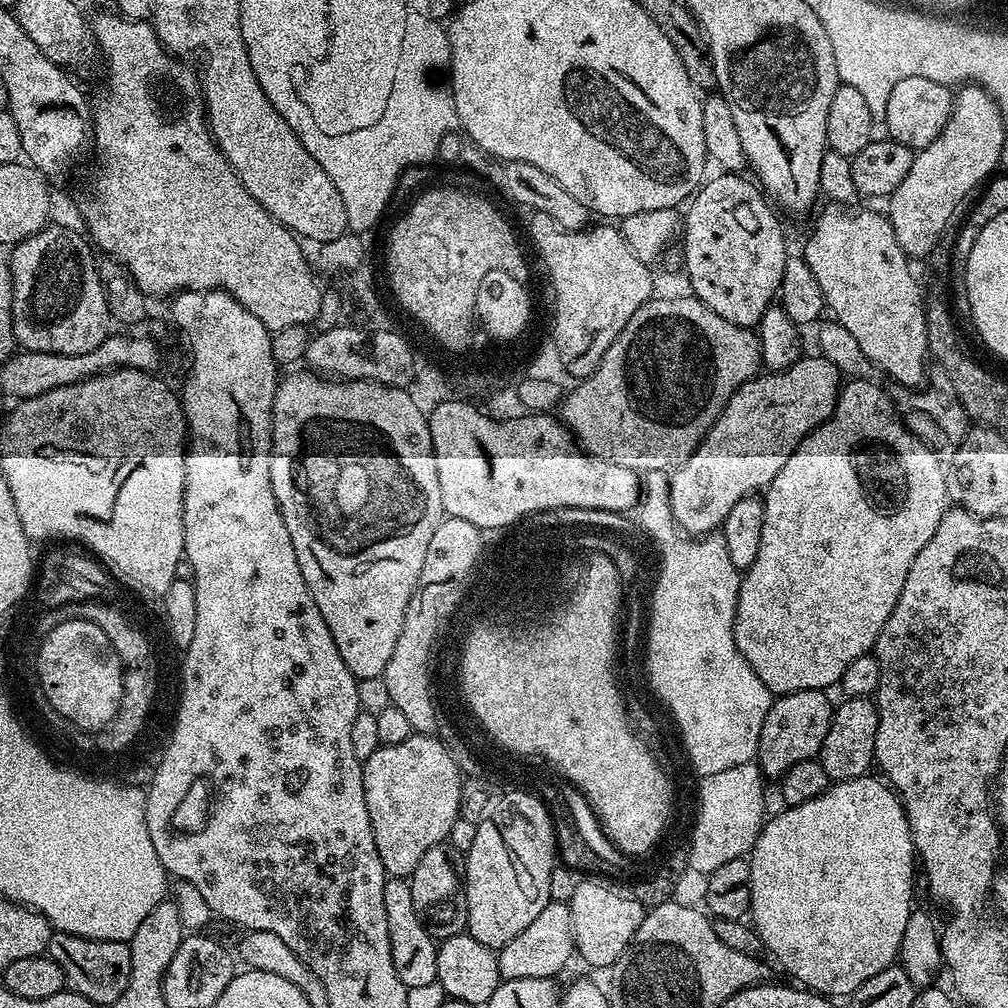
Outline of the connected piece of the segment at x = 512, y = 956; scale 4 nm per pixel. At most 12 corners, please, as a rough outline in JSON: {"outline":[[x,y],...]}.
{"outline":[[552,900],[496,958],[504,980],[552,980],[574,956],[571,903]]}

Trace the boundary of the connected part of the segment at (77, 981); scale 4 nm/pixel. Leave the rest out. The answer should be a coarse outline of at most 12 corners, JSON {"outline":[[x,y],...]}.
{"outline":[[53,931],[47,955],[67,987],[97,1006],[130,982],[122,940]]}

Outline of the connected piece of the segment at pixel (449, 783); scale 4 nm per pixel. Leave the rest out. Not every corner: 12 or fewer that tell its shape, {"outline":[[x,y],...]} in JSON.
{"outline":[[413,734],[363,761],[385,873],[411,877],[461,819],[443,741]]}

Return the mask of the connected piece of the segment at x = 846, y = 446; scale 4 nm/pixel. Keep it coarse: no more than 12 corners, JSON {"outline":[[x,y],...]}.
{"outline":[[872,378],[762,496],[734,638],[773,694],[875,649],[950,504]]}

